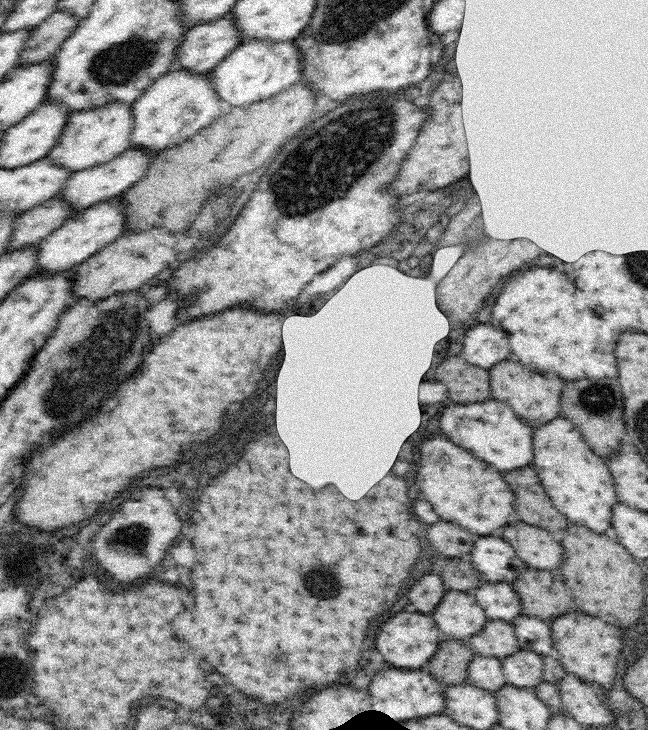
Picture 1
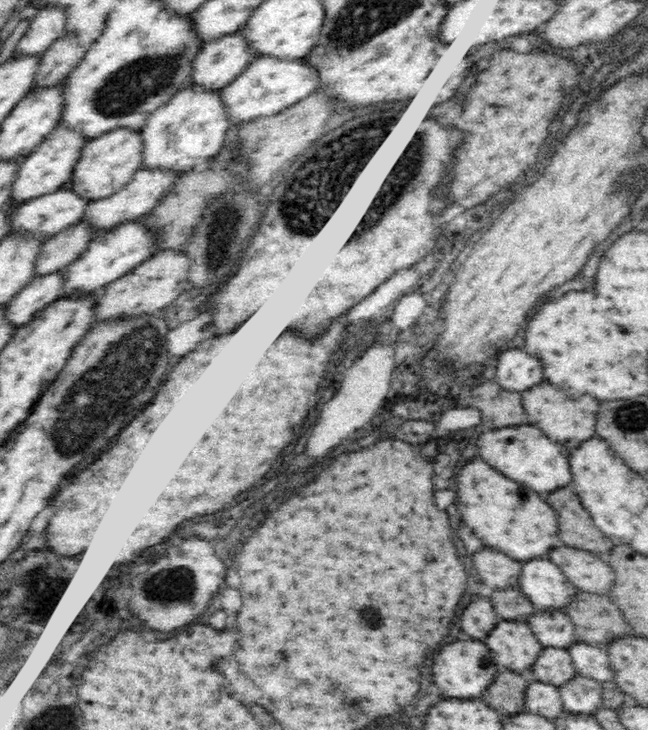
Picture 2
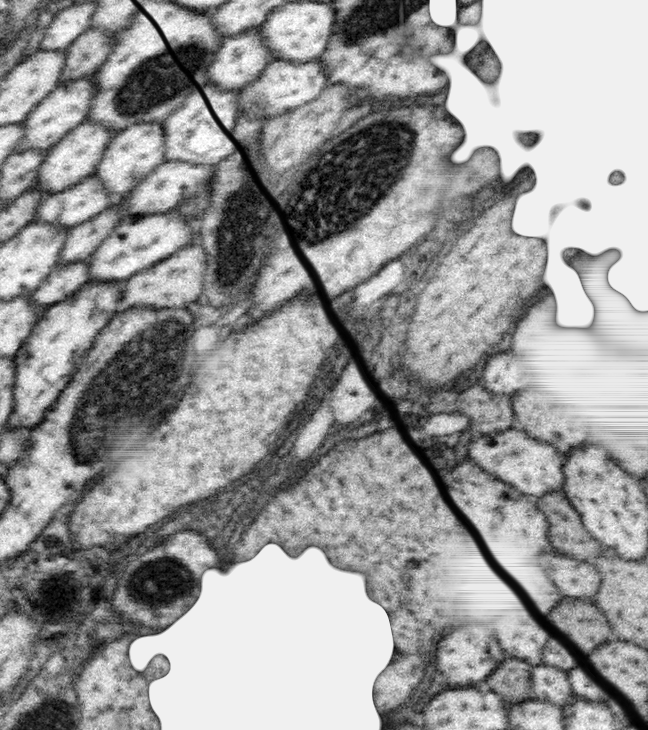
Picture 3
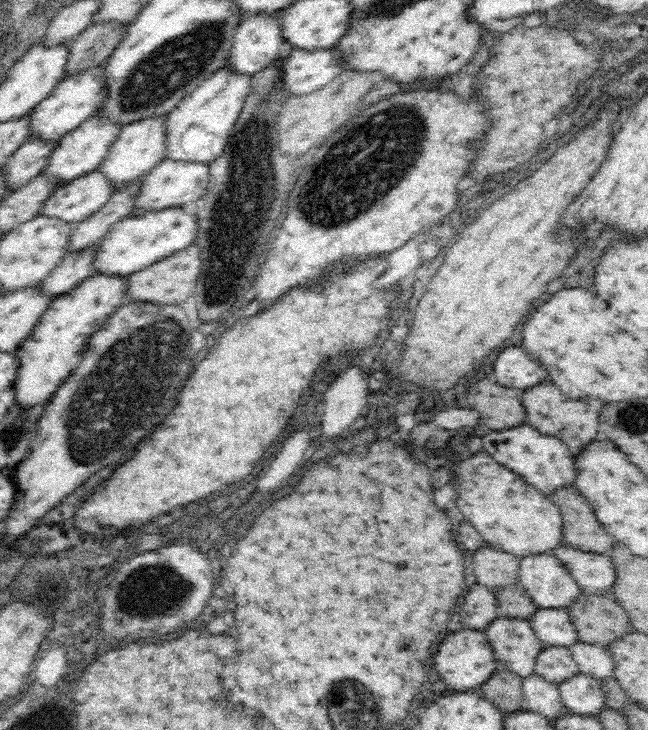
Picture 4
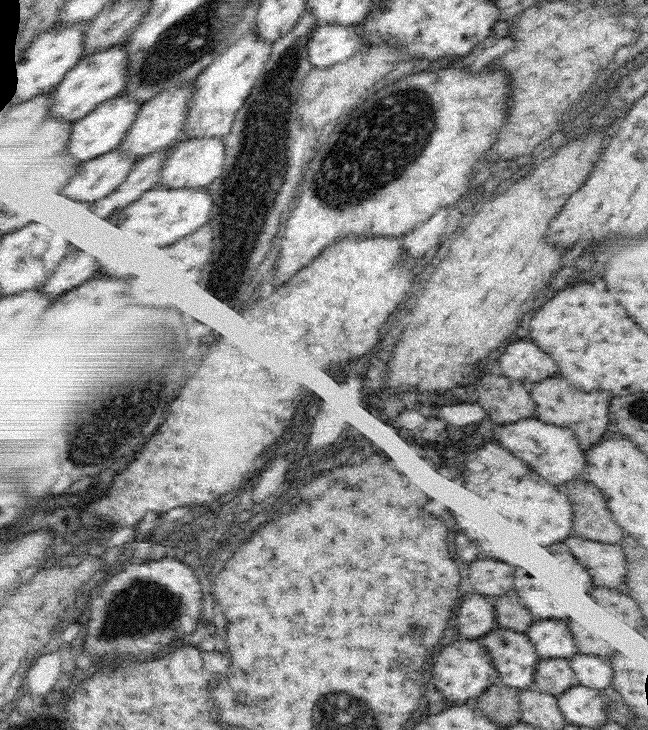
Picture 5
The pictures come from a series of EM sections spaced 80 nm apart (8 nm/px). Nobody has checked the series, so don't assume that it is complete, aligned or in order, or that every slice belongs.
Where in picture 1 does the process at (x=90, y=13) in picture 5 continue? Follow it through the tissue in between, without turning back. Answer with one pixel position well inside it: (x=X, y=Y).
(x=42, y=0)

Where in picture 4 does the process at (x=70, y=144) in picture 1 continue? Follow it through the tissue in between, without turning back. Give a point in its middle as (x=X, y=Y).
(x=143, y=144)

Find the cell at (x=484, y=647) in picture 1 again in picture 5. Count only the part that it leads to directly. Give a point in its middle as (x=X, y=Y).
(x=554, y=676)

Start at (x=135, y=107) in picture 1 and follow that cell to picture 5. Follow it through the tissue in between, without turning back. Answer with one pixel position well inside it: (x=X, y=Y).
(x=224, y=86)

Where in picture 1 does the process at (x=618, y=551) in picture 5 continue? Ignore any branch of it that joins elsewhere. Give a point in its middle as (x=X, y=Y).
(x=535, y=545)

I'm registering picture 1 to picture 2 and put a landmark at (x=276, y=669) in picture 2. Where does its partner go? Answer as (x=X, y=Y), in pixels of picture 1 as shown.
(x=230, y=633)

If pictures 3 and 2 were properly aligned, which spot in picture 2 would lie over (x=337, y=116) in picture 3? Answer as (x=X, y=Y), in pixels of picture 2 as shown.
(x=336, y=106)

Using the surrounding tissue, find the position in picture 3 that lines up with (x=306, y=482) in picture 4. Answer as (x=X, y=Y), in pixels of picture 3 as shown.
(x=315, y=476)

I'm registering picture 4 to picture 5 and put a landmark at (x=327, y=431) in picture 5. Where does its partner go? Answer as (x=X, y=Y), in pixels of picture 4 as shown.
(x=333, y=423)

